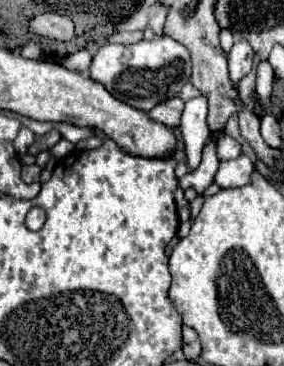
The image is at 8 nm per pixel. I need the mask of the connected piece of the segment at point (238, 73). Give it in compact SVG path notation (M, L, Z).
M237 39L233 45L227 61L229 61L229 79L237 85L253 67L253 47L249 45L247 39Z

